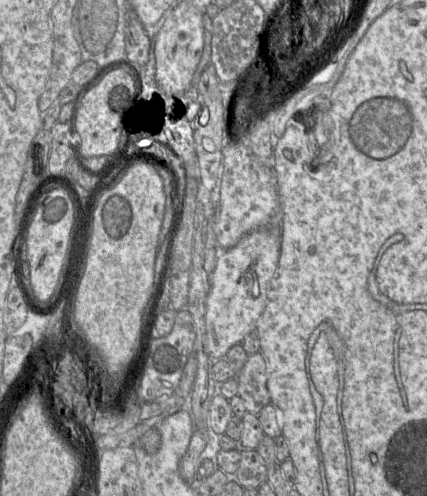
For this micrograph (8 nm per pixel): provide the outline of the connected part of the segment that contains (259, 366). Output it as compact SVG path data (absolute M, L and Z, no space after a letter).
M261 352L249 355L247 362L237 373L238 396L244 402L247 412L257 414L271 403L267 388L266 362Z

